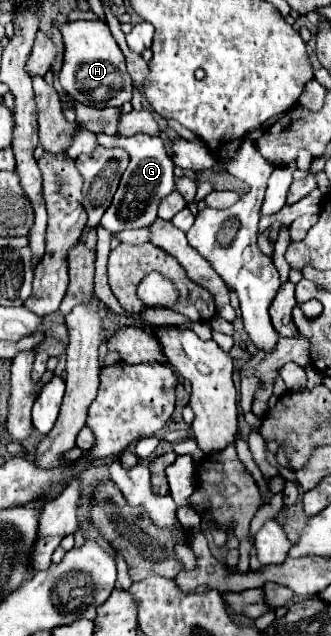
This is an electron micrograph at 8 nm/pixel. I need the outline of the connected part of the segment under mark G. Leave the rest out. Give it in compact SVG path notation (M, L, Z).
M104 133L96 135L98 143L105 148L120 147L130 154L130 166L122 174L120 186L114 194L114 200L106 214L102 216L102 226L106 230L120 232L128 228L148 228L156 220L156 210L160 198L174 190L174 164L166 154L164 140L160 136L150 134L134 134L130 138L109 136Z

